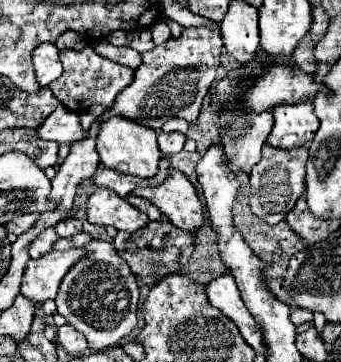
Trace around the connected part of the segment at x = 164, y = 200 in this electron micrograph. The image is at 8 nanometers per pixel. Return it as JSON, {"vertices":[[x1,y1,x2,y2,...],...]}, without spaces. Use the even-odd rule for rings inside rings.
{"vertices":[[169,169,167,179,157,187,135,187,131,193,149,199,177,227,195,233,203,225,203,207,195,187,181,171]]}

